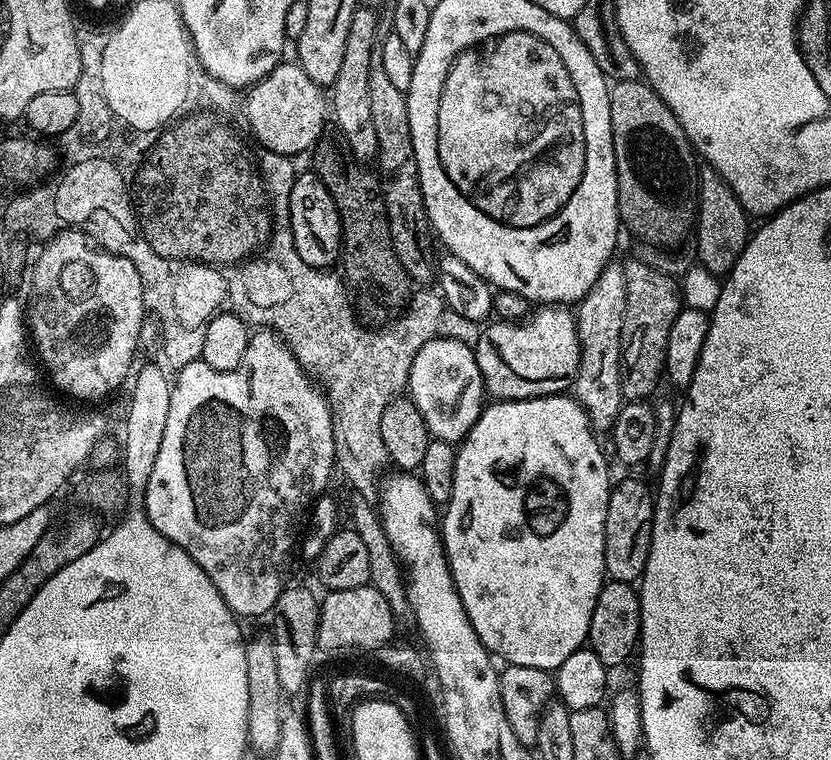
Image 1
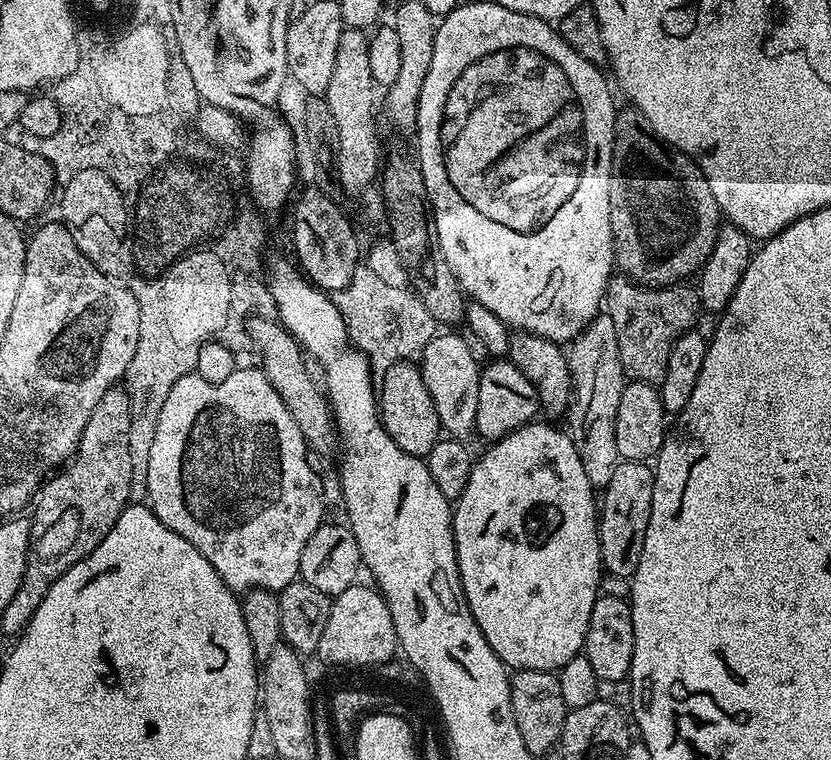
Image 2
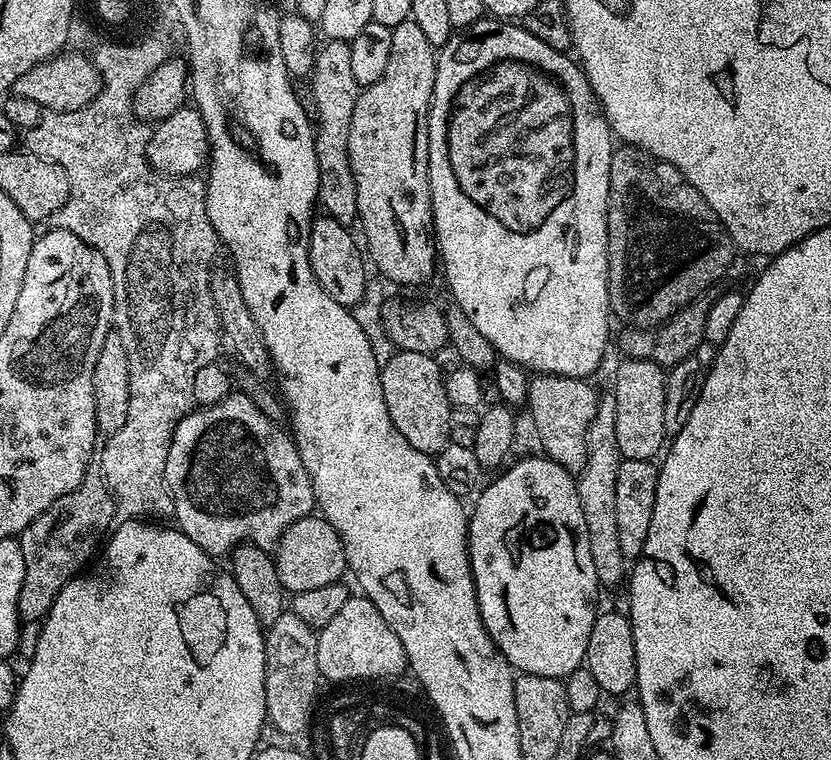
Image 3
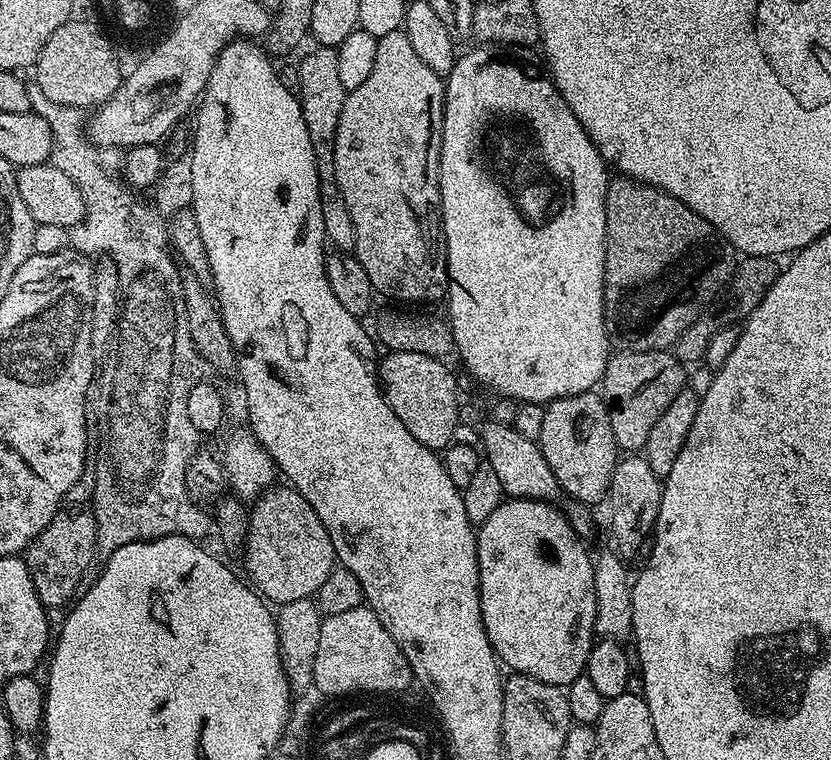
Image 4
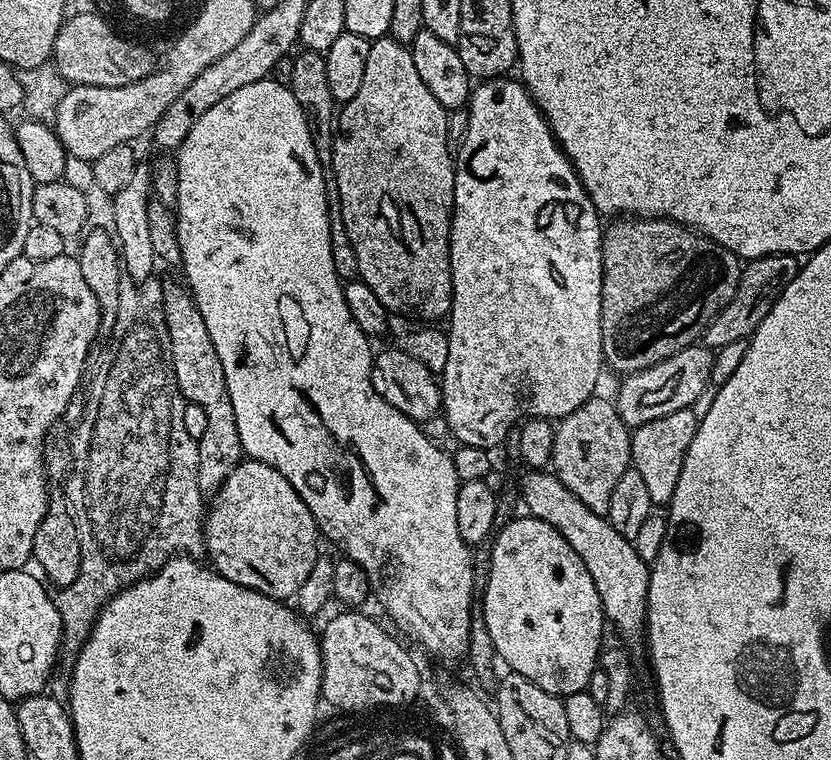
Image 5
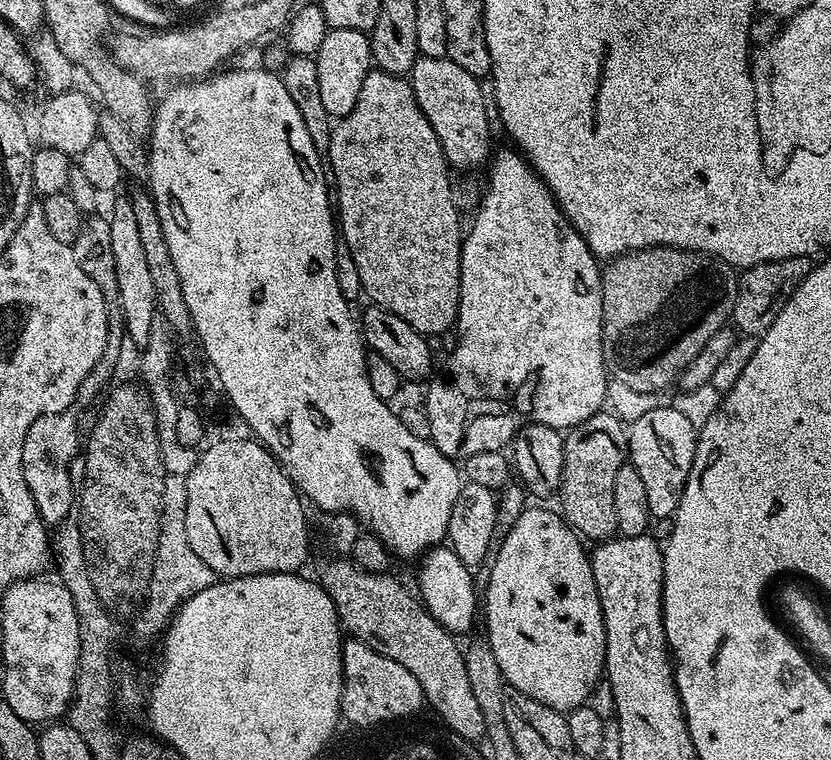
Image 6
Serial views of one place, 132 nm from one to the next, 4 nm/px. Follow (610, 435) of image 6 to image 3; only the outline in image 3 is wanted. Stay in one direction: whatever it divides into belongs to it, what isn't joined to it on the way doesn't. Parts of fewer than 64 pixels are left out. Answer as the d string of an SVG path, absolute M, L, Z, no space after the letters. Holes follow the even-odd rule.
M536 374L528 382L526 411L532 415L532 428L540 439L543 455L576 474L586 462L586 430L596 416L598 395L587 379Z

